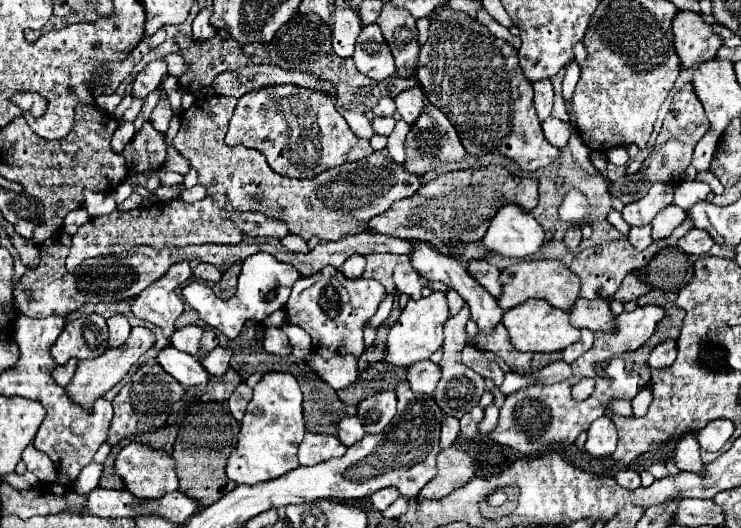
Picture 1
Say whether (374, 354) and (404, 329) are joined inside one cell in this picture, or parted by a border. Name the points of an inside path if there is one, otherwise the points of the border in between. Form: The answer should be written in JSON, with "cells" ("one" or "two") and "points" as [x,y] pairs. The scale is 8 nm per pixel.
{"cells":"two","points":[[385,360],[385,356],[387,353],[388,333],[390,332],[392,325],[395,325],[396,321],[398,321],[399,316],[402,314],[403,310]]}

